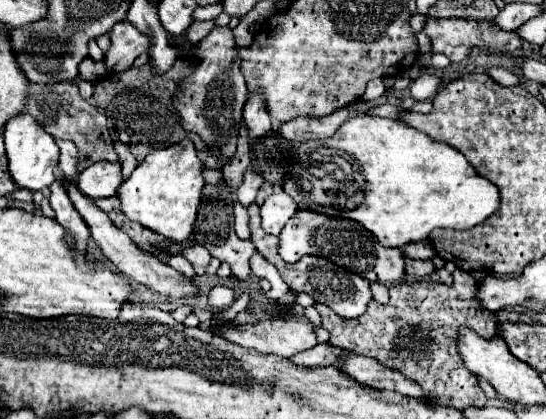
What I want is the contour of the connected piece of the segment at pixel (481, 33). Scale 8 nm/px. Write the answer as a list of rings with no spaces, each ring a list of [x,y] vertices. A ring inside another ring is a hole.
[[[427,18],[425,24],[425,32],[429,34],[431,42],[433,42],[433,52],[441,52],[445,54],[451,62],[463,62],[469,56],[469,50],[473,46],[491,50],[491,52],[505,52],[511,54],[517,48],[521,48],[523,40],[517,32],[501,32],[501,28],[493,22],[475,22],[475,20],[465,20],[465,18]]]

